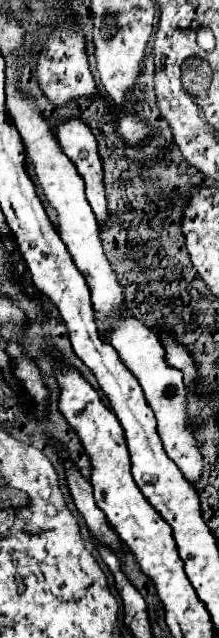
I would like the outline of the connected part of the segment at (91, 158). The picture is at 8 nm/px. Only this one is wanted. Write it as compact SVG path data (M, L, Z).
M69 119L67 123L59 125L57 139L63 153L67 153L67 157L75 163L79 175L83 177L87 201L95 211L99 225L103 225L107 219L107 201L103 189L101 157L97 153L97 143L93 133L81 119Z

